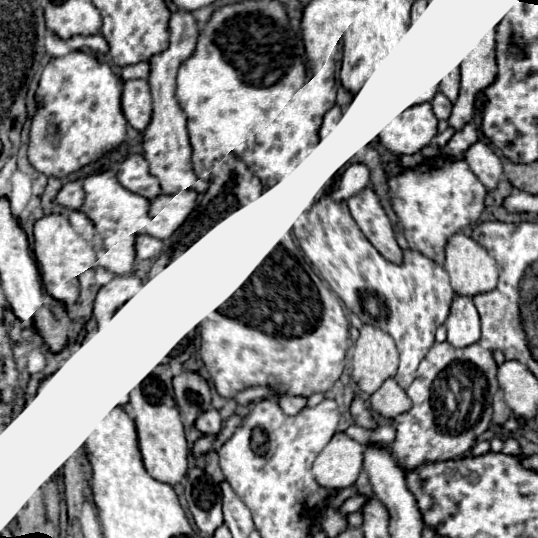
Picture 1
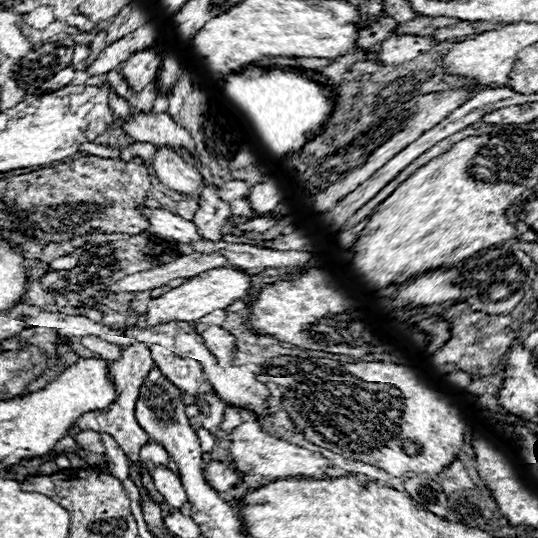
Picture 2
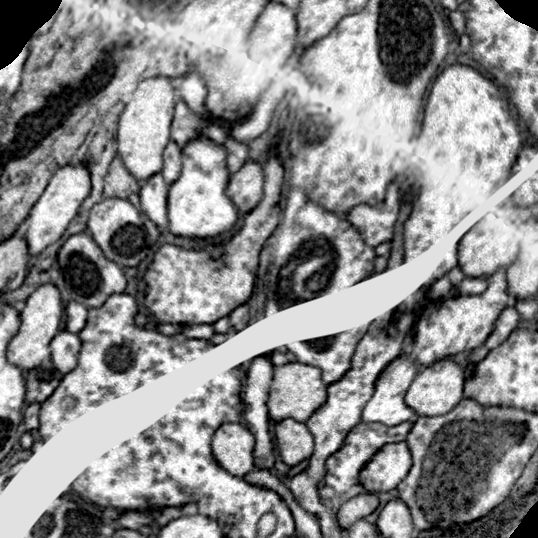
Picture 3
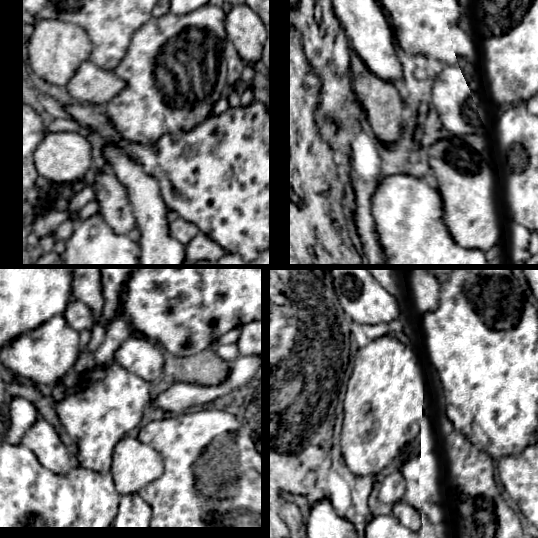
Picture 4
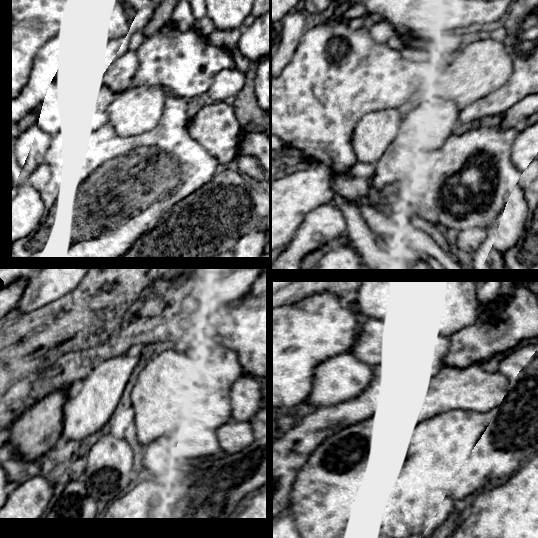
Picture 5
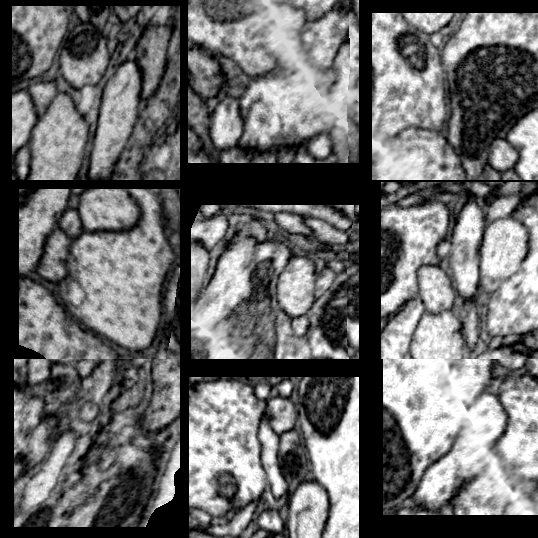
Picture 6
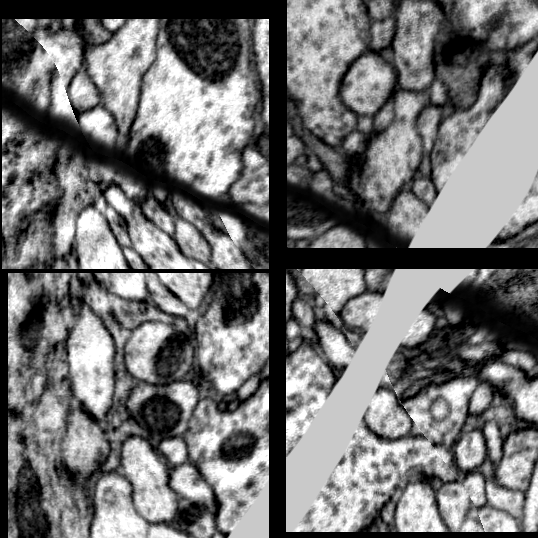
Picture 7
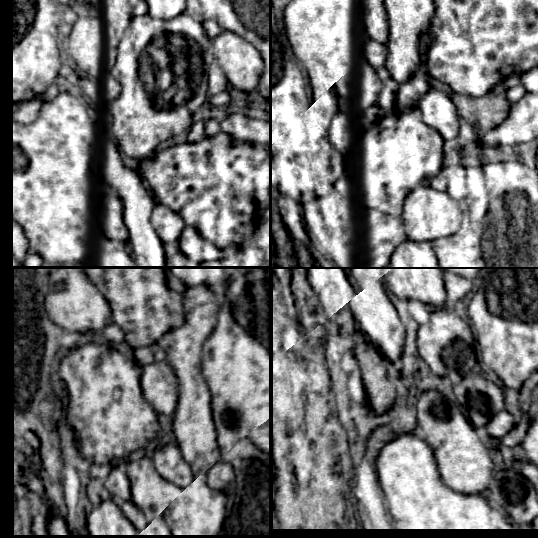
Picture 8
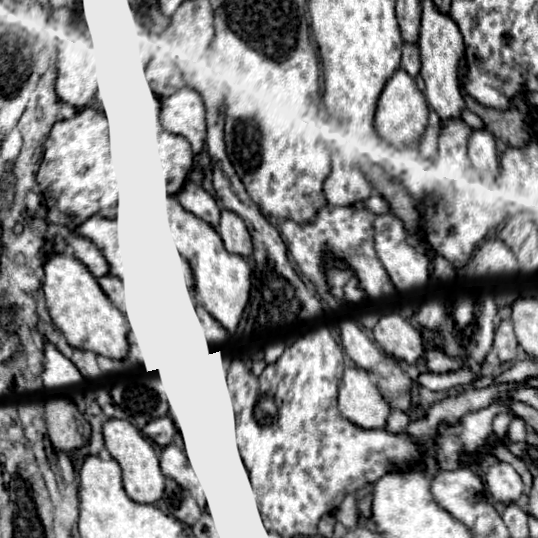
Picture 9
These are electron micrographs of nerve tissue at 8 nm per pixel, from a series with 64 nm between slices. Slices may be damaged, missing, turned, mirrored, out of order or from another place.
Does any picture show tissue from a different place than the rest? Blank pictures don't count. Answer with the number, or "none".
2

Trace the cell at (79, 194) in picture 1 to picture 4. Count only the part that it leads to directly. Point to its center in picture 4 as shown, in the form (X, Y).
(392, 491)

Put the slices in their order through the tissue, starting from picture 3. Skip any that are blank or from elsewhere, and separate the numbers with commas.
3, 7, 9, 5, 6, 8, 1, 4

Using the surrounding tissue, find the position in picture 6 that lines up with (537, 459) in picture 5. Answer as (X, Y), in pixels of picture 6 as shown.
(155, 317)

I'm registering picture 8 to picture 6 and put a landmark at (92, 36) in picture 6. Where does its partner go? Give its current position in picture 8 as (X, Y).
(452, 363)

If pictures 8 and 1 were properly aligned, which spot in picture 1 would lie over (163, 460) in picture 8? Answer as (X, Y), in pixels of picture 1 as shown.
(129, 174)

